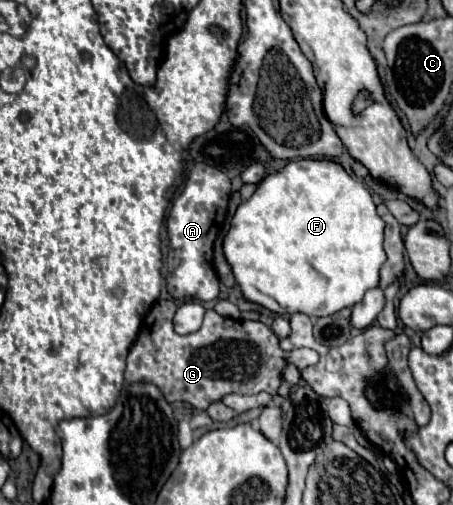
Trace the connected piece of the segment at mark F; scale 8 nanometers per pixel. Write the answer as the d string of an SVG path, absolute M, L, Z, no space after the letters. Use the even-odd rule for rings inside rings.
M296 159L296 161L288 161L278 173L266 175L258 189L254 191L254 195L248 201L242 201L230 221L230 229L224 237L224 255L234 271L234 277L244 293L244 297L248 301L260 303L266 309L280 313L280 315L290 315L290 313L306 313L310 317L324 317L324 315L334 315L344 307L352 307L356 305L364 293L372 287L376 287L380 283L380 267L386 261L386 253L382 249L382 239L384 239L384 221L382 217L376 213L376 205L372 201L370 191L364 187L364 183L354 177L350 177L350 173L336 161L332 159Z

